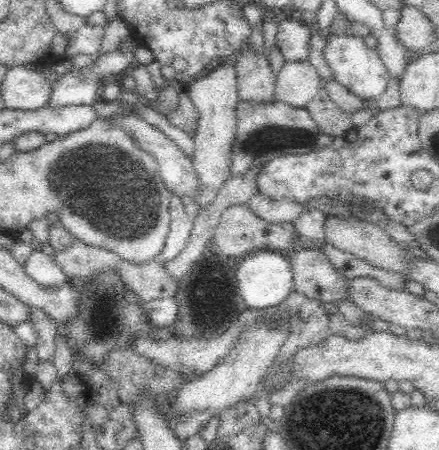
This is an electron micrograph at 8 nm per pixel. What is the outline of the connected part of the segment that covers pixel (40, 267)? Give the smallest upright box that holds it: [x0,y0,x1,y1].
[23,250,66,288]

